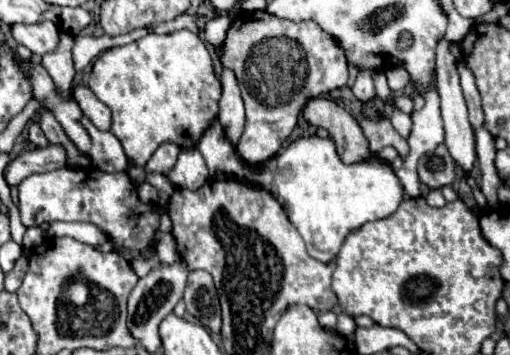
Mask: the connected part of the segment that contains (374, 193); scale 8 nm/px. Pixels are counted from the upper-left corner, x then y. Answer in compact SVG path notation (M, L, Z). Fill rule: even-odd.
M216 120L204 132L196 148L204 156L212 180L248 178L266 188L282 204L288 220L304 238L308 254L320 262L332 262L350 232L358 230L366 222L388 218L404 200L400 178L388 162L374 156L360 164L342 164L330 138L298 138L260 168L252 170L248 166L236 166L236 150L230 146L220 122Z

